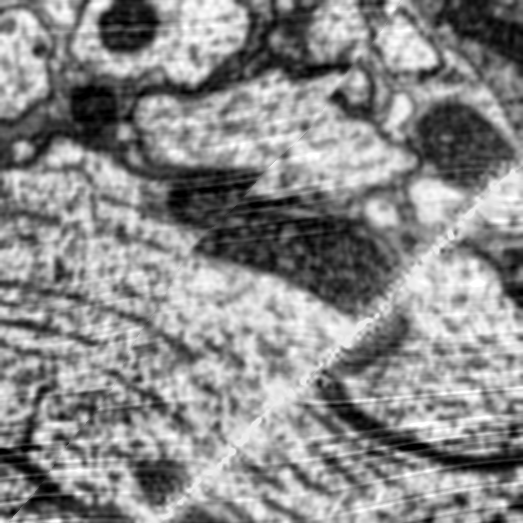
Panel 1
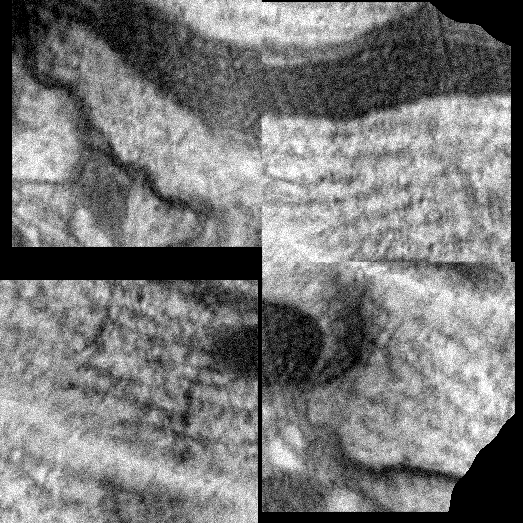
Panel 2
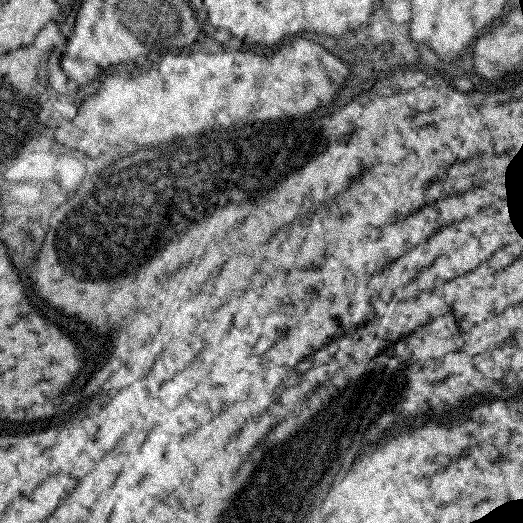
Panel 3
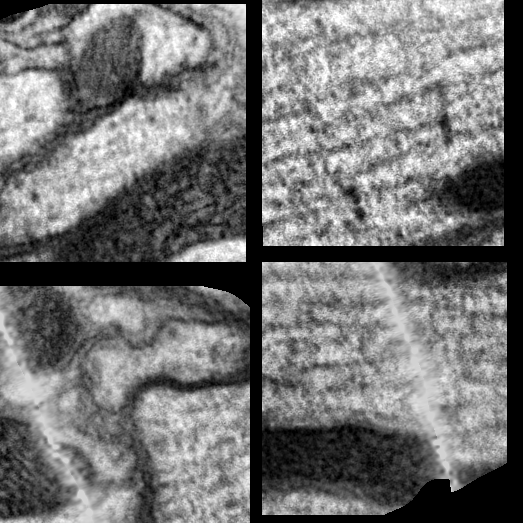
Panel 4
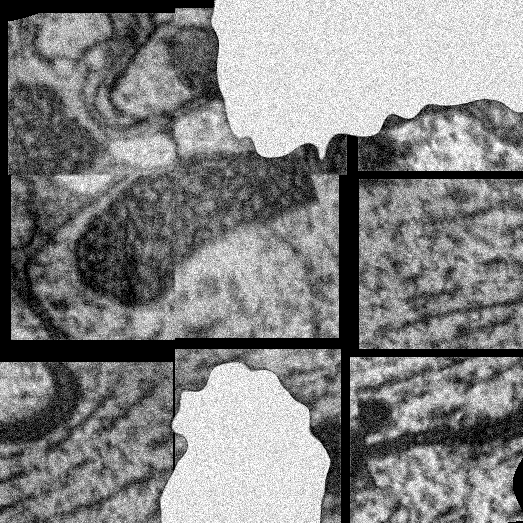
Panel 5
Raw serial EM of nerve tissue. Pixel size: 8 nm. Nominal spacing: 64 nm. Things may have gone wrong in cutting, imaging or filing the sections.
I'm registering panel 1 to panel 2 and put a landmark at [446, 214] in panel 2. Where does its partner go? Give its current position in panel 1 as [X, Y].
[409, 498]

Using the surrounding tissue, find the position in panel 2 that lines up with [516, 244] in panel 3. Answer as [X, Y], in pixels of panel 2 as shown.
[7, 338]

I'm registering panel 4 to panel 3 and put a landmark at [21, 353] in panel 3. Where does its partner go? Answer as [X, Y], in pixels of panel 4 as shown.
[187, 512]

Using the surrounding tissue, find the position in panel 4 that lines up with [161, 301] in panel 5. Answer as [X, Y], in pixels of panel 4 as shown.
[40, 516]

